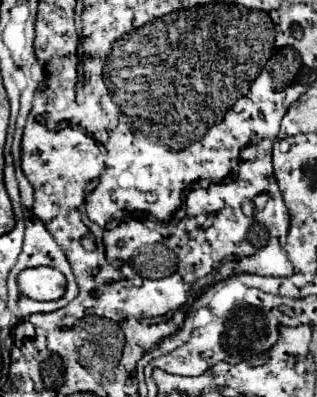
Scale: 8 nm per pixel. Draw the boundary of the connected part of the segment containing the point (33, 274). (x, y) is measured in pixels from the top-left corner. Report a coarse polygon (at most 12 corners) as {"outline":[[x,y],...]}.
{"outline":[[25,268],[19,290],[33,300],[59,300],[65,276],[57,268]]}

